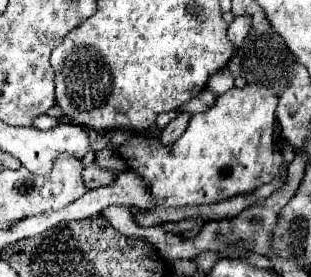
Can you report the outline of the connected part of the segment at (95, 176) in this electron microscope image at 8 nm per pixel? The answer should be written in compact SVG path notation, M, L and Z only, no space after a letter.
M90 164L88 168L82 170L82 180L86 184L86 188L100 188L100 186L108 186L114 180L114 174L100 170L96 164Z

